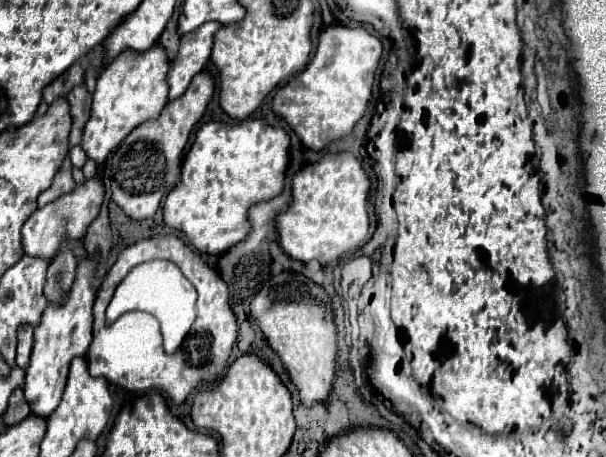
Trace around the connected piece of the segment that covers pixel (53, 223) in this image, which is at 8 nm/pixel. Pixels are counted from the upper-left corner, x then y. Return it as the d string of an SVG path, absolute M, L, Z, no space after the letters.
M96 175L94 179L88 179L84 185L76 185L76 189L72 193L58 197L56 201L52 201L50 205L46 205L42 209L36 209L22 227L22 251L24 251L24 255L50 259L56 253L56 249L60 247L64 235L68 239L82 237L86 233L88 223L96 219L100 205L102 205L102 199L104 199L104 185L102 185L100 177Z

